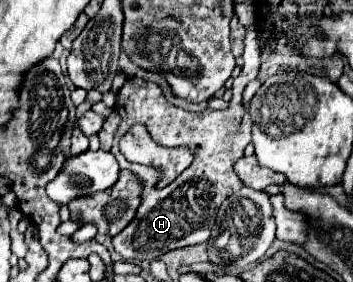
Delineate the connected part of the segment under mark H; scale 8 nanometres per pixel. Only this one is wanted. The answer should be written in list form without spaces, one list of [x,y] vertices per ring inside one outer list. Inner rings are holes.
[[[251,23],[247,27],[245,35],[245,53],[243,53],[243,67],[241,75],[233,81],[233,99],[225,111],[203,111],[203,113],[191,113],[185,109],[179,109],[171,105],[161,87],[153,81],[143,79],[127,79],[125,85],[117,93],[115,111],[121,117],[121,125],[115,131],[111,153],[119,161],[121,169],[131,171],[143,185],[141,191],[141,205],[137,209],[135,219],[113,237],[113,249],[131,263],[141,261],[155,261],[167,251],[205,243],[209,239],[209,229],[213,227],[213,217],[233,191],[241,189],[239,177],[233,173],[233,163],[243,155],[243,149],[247,143],[251,143],[251,119],[249,113],[243,107],[243,89],[249,81],[253,81],[259,73],[259,27]],[[135,123],[143,123],[151,137],[161,145],[187,145],[195,153],[195,163],[191,163],[173,183],[169,183],[163,189],[153,187],[153,173],[155,169],[149,169],[145,165],[129,163],[119,151],[119,139],[121,135]]]

